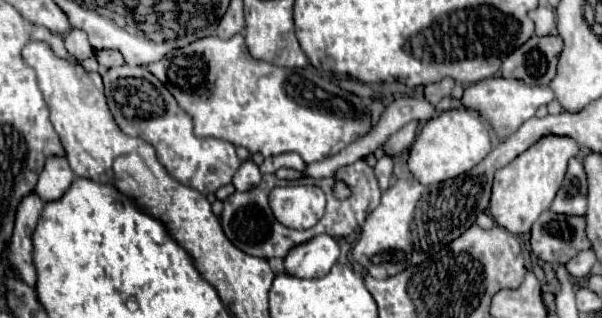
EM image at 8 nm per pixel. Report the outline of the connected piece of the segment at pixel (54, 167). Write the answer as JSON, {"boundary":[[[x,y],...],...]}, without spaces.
{"boundary":[[[57,155],[47,157],[45,165],[43,165],[43,171],[39,175],[39,181],[37,181],[35,193],[43,201],[59,199],[69,189],[73,177],[75,175],[73,175],[73,171],[71,171],[65,157],[57,157]]]}

